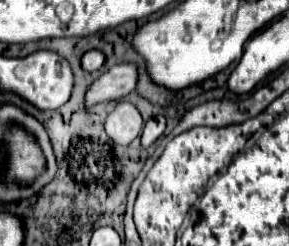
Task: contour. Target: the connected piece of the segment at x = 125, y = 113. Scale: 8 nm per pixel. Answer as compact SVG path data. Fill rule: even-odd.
M128 100L118 102L106 118L106 132L114 144L130 144L142 132L142 126L140 110Z

